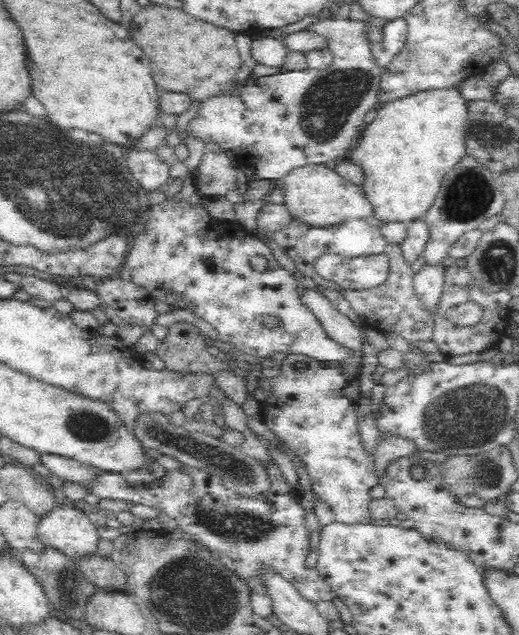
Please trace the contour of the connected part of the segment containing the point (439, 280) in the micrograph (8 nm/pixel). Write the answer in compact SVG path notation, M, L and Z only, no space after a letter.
M419 263L414 273L414 291L432 310L440 298L445 279L445 267L442 264Z

